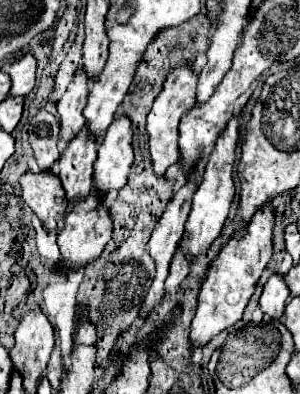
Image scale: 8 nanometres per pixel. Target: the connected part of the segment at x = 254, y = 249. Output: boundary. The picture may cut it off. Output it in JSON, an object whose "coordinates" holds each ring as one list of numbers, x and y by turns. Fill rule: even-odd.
{"coordinates":[[266,204,264,208,260,208,260,212,254,214,252,220,248,222,244,232,240,230,234,232,228,244,220,250,220,254,210,264,208,278,204,280,200,288,198,308,196,308,196,316,192,320,192,330,190,330,190,340,194,346,208,344,212,336,234,326,242,318,248,306,248,300,254,294,254,286,274,254,274,244,272,244,274,218,276,214,272,204]]}

